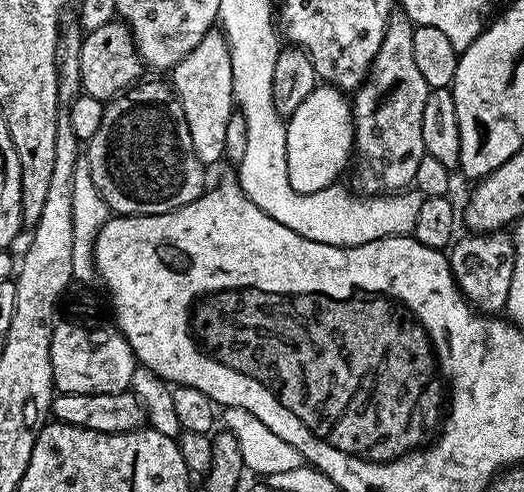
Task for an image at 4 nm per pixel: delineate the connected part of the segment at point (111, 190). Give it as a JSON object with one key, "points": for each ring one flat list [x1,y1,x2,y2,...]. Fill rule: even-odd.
{"points":[[145,81,105,102,104,119,84,149,84,163,92,171,96,191,110,210,127,217,171,213,208,189,208,169,192,147,178,94,167,82]]}

